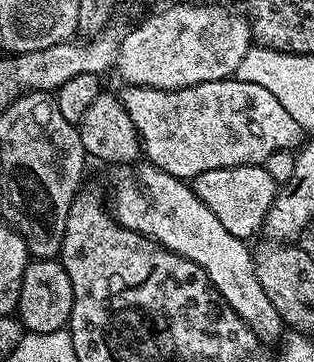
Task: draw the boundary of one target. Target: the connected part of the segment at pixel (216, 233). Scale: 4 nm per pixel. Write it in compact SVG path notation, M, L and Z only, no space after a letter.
M133 163L130 165L117 165L111 170L112 173L112 205L111 212L122 227L130 231L142 234L148 240L161 245L163 249L168 249L171 253L182 255L190 259L210 279L210 283L222 295L222 299L234 310L252 330L260 334L261 338L279 338L285 332L284 321L278 315L274 303L270 303L266 291L262 291L262 283L258 283L258 275L254 271L254 259L252 249L249 248L241 238L230 235L222 223L218 223L218 215L198 199L198 195L192 190L191 184L187 180L170 175L162 171L151 163Z

